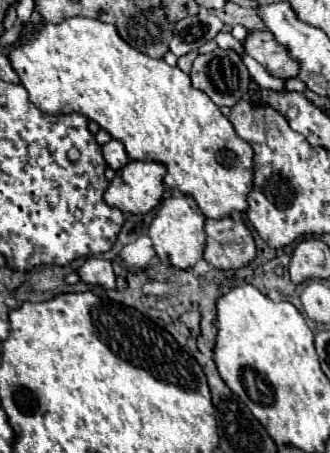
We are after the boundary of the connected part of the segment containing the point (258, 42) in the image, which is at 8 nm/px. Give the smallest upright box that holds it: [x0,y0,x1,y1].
[244,31,298,79]

